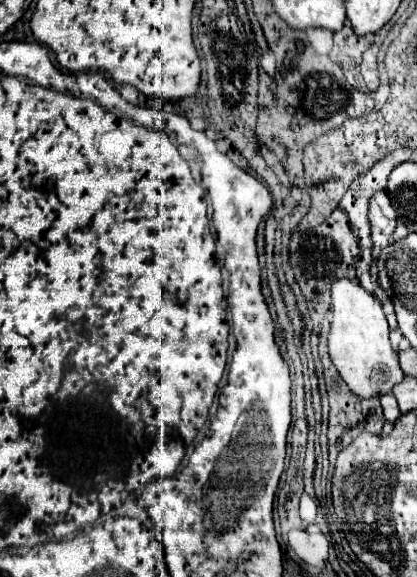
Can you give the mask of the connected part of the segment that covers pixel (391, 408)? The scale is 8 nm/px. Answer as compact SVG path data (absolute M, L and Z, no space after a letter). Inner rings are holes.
M383 395L383 397L381 397L381 405L383 405L383 413L385 413L385 419L387 419L387 421L393 423L393 421L401 415L401 411L399 411L397 401L395 401L393 395Z

